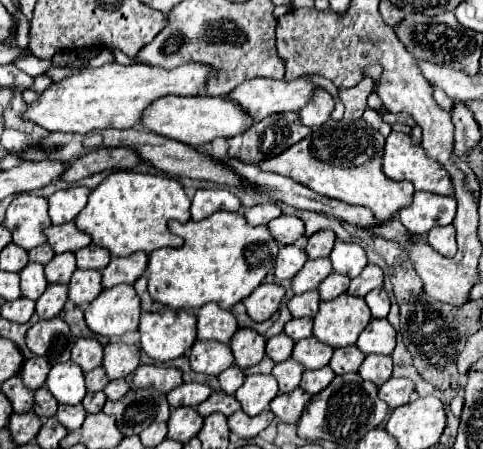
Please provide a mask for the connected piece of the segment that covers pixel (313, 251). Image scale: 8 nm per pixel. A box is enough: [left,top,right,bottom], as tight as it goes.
[305,230,335,258]

